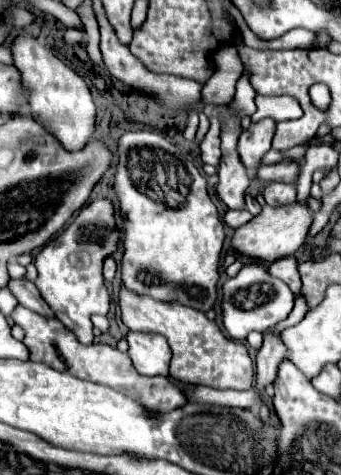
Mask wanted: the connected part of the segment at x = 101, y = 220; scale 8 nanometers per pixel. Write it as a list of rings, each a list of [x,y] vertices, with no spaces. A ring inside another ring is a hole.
[[[95,199],[93,203],[87,203],[87,207],[83,207],[77,217],[35,257],[35,267],[39,271],[35,285],[41,297],[53,309],[55,317],[85,345],[93,343],[91,315],[107,315],[109,311],[109,293],[103,285],[101,269],[103,259],[117,249],[119,239],[121,233],[115,227],[113,203],[109,199]]]

